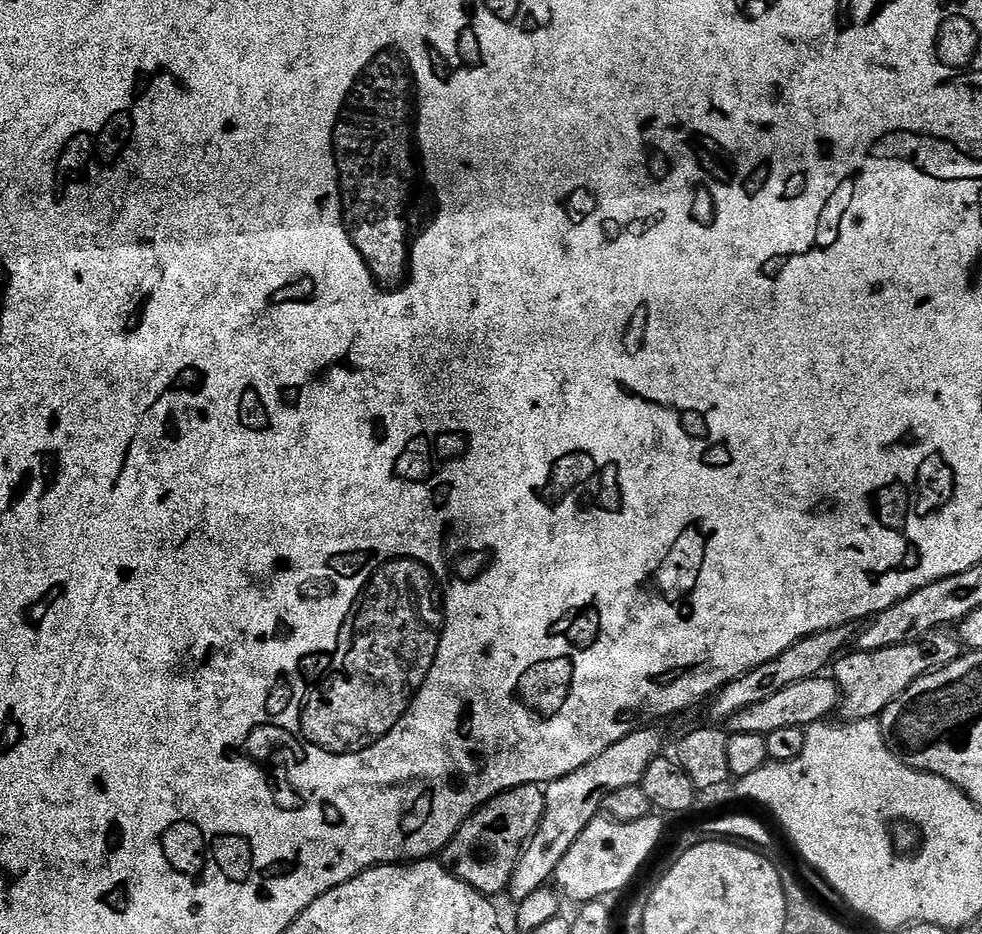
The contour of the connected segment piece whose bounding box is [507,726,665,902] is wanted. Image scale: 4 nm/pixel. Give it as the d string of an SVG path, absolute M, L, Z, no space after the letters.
M649 726L631 732L614 746L602 750L598 758L590 758L586 766L578 766L570 774L553 780L544 788L546 810L534 838L516 863L514 874L508 883L507 895L513 896L513 901L519 902L530 898L538 889L545 887L555 877L558 862L566 858L570 846L574 846L578 834L590 826L590 822L601 815L606 794L619 790L622 786L634 786L642 782L642 774L646 774L646 766L654 762L665 751L664 736L659 727Z

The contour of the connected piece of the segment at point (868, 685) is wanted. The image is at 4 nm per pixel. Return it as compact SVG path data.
M937 630L914 644L890 646L886 650L869 652L852 650L841 655L834 664L834 679L840 687L843 719L849 721L879 718L890 706L890 702L897 700L915 680L946 667L961 655L959 635L952 630Z

